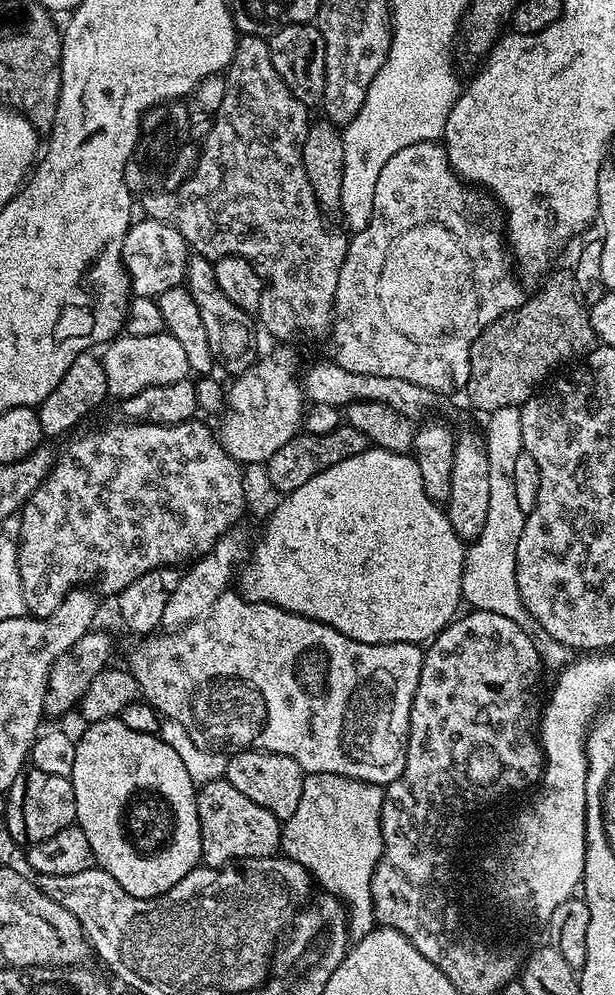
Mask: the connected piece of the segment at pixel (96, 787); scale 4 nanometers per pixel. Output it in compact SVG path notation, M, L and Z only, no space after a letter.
M119 718L94 722L85 727L85 732L78 736L76 740L76 753L74 754L74 770L70 777L74 786L74 798L76 799L76 824L80 826L86 834L86 839L90 844L90 850L93 851L93 858L99 867L104 869L122 890L134 894L138 898L150 898L151 896L160 896L170 886L174 886L186 874L190 874L192 869L201 863L200 854L200 823L198 822L198 812L196 810L197 785L192 783L190 775L182 764L178 753L172 750L159 735L150 733L138 733L136 730L130 730L129 726L124 725Z

